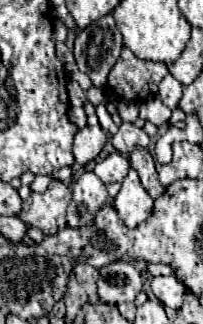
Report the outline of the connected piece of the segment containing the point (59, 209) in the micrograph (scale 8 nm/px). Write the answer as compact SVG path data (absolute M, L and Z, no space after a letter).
M51 181L45 193L31 193L27 201L23 201L23 209L19 217L25 225L37 227L45 233L57 233L67 225L65 209L69 205L71 191L61 181Z

